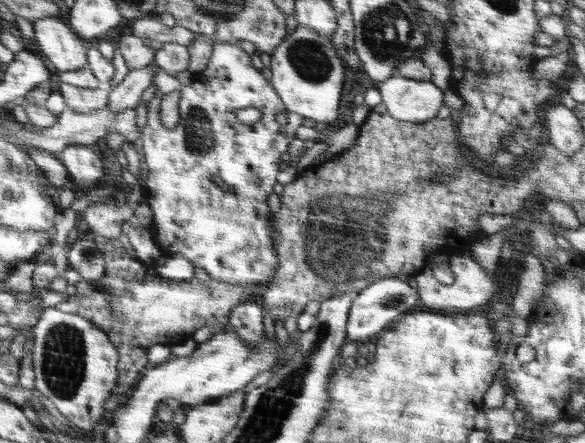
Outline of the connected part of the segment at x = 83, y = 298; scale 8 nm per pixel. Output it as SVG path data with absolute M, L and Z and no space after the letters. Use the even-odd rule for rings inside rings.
M94 233L94 247L103 254L104 275L98 279L82 279L75 284L76 292L66 301L57 304L62 312L88 318L94 326L103 330L118 350L119 377L111 396L125 397L137 385L148 364L148 350L156 344L172 347L192 337L202 326L208 326L212 334L229 326L229 316L234 307L250 300L248 290L242 286L218 282L206 282L193 277L190 280L172 280L158 274L156 268L146 266L131 257L116 239L108 239Z

